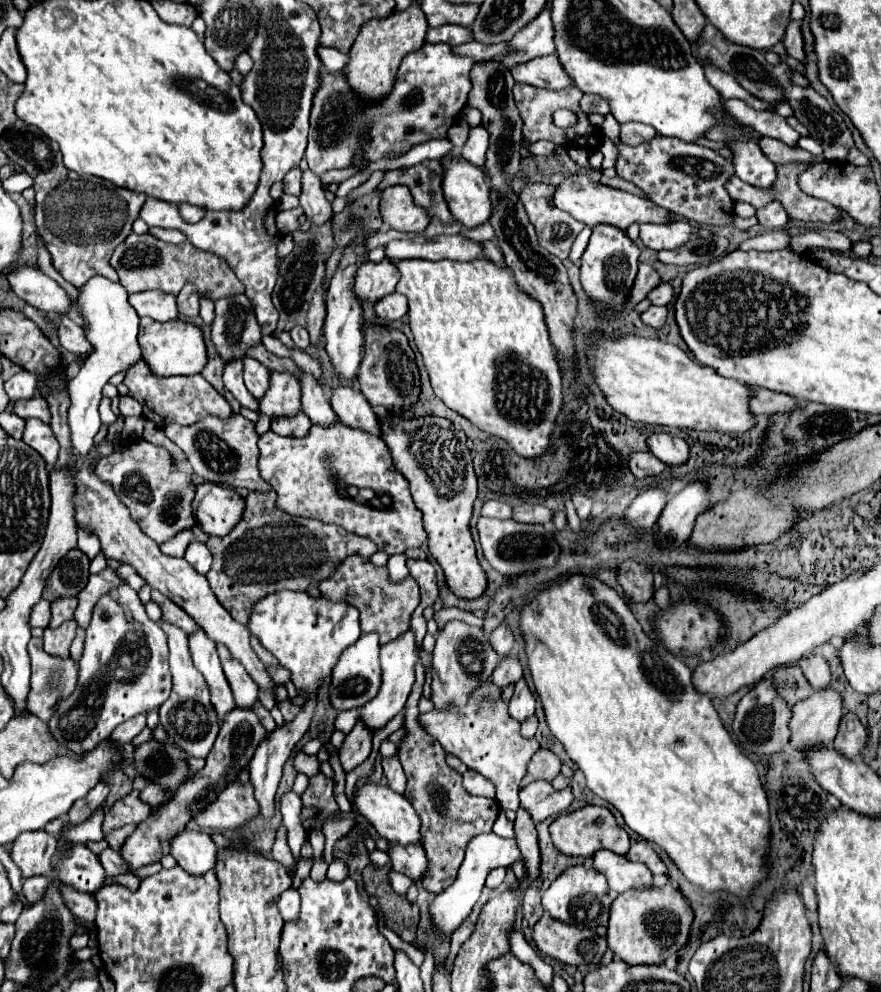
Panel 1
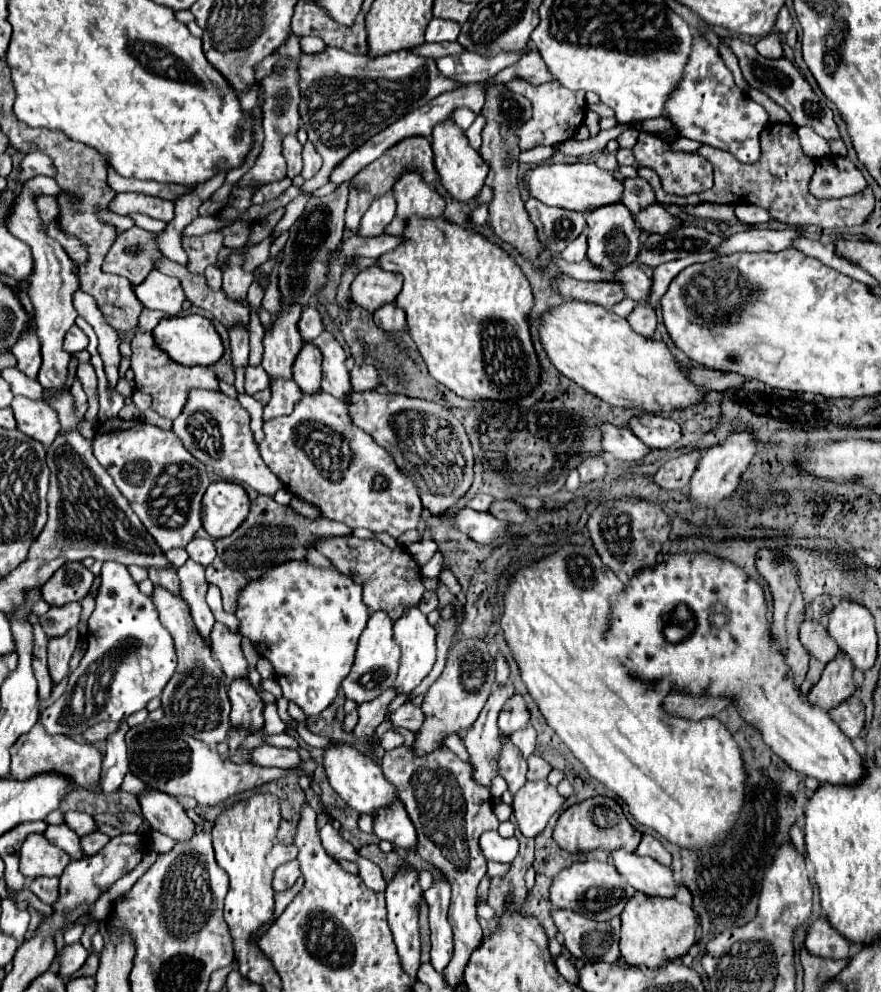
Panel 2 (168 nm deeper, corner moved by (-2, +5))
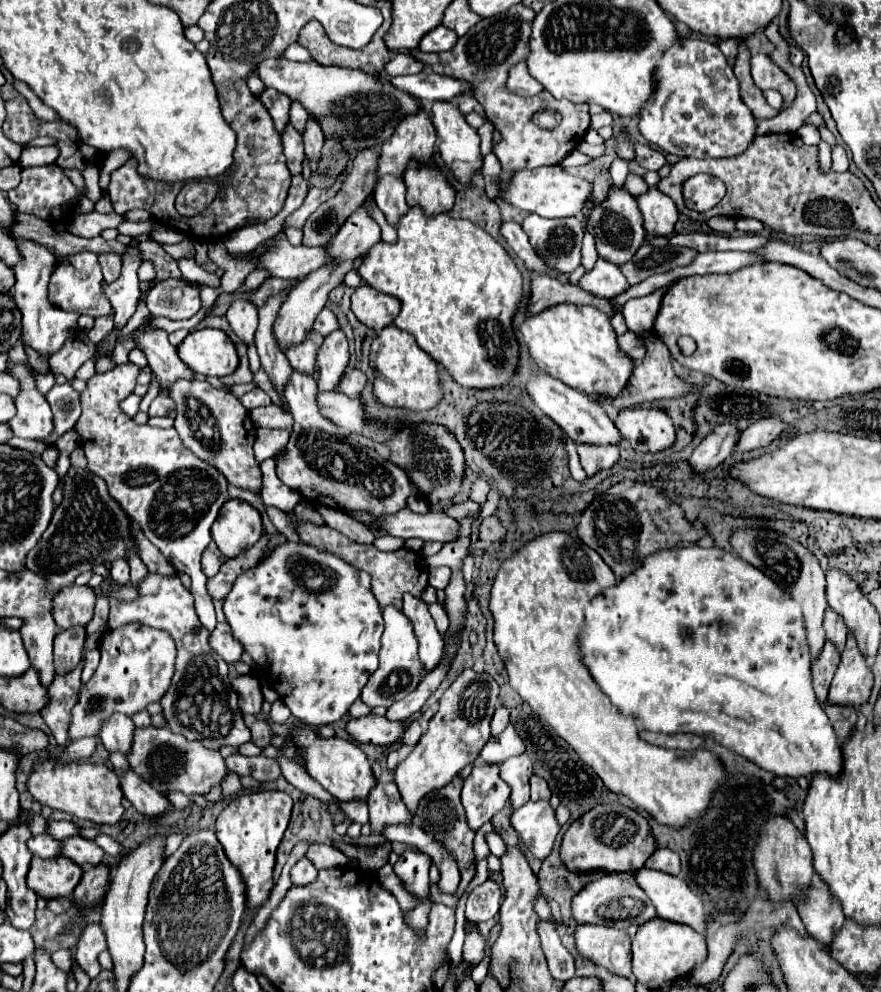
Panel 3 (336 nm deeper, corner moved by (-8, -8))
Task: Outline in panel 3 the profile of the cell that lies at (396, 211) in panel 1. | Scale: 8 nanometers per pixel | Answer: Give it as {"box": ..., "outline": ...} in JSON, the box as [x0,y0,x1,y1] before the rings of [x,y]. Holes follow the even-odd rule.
{"box":[404,164,454,216],"outline":[[[410,164],[404,172],[404,184],[408,188],[408,206],[418,206],[426,216],[436,216],[440,212],[446,214],[454,206],[454,188],[434,164],[428,164],[428,168]]]}

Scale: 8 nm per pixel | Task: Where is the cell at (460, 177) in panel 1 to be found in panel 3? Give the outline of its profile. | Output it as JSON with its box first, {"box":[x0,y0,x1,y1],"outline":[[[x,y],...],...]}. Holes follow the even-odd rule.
{"box":[432,102,482,184],"outline":[[[434,102],[432,106],[432,122],[436,128],[436,136],[438,136],[438,152],[446,164],[446,168],[452,172],[452,176],[460,182],[460,184],[470,184],[472,178],[476,174],[480,174],[482,170],[482,154],[480,154],[480,136],[476,134],[474,128],[470,128],[464,120],[464,116],[460,114],[460,110],[450,102],[450,104],[442,104],[442,102]]]}

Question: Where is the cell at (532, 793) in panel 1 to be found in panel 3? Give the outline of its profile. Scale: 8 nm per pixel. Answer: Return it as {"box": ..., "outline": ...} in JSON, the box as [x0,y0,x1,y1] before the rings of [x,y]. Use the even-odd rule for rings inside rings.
{"box":[510,800,560,860],"outline":[[[546,800],[526,802],[522,808],[514,810],[510,816],[512,828],[518,832],[526,848],[540,860],[544,860],[552,846],[554,838],[560,832],[554,808]]]}

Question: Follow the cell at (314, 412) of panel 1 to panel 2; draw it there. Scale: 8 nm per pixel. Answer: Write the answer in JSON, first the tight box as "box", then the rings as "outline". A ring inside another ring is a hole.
{"box":[292,343,322,393],"outline":[[[304,343],[296,363],[292,365],[292,377],[304,393],[316,393],[320,389],[322,377],[322,355],[316,345]]]}

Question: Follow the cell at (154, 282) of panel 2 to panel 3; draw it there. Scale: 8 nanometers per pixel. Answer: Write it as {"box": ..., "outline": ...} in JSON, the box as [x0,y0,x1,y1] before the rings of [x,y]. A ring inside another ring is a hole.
{"box":[144,280,200,320],"outline":[[[162,280],[144,296],[152,316],[164,316],[170,320],[186,320],[200,308],[200,292],[184,286],[180,280]]]}

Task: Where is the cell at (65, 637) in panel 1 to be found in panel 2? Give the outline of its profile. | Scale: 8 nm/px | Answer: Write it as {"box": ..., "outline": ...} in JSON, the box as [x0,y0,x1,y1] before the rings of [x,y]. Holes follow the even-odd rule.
{"box":[48,629,78,685],"outline":[[[78,629],[68,631],[62,637],[52,637],[48,643],[48,667],[52,675],[52,683],[58,685],[70,673],[70,657],[78,643]]]}

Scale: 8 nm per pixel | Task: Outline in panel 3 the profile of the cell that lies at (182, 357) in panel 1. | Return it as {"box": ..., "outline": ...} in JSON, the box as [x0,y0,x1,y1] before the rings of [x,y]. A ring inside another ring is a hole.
{"box":[178,328,238,376],"outline":[[[204,328],[190,332],[178,346],[180,360],[196,374],[228,376],[238,366],[236,348],[222,330]]]}

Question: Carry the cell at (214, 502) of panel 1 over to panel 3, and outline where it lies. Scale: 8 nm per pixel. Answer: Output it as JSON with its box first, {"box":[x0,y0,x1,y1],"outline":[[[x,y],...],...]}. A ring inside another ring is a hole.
{"box":[212,500,260,558],"outline":[[[228,500],[212,524],[212,540],[228,558],[234,558],[250,548],[260,534],[260,512],[244,500]]]}

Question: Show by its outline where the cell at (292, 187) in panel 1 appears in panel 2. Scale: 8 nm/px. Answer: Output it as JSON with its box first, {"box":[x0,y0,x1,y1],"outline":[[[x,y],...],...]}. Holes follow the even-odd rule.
{"box":[282,135,302,179],"outline":[[[288,135],[284,137],[284,143],[282,143],[282,151],[284,151],[284,159],[288,163],[288,177],[294,179],[296,175],[300,175],[302,171],[302,145],[300,141],[296,139],[296,135]]]}

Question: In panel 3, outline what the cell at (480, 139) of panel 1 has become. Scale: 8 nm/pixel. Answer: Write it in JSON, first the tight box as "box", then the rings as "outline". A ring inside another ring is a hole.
{"box":[478,122,494,156],"outline":[[[486,122],[482,128],[478,128],[478,136],[482,138],[482,156],[492,152],[492,130],[494,130],[494,126],[490,122]]]}

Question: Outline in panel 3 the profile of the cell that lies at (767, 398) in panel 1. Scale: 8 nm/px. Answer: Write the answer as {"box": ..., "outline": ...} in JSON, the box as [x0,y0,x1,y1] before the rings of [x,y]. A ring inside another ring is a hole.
{"box":[612,334,696,410],"outline":[[[646,334],[644,340],[646,340],[646,346],[648,346],[648,352],[646,352],[642,364],[638,364],[638,368],[634,368],[634,376],[630,378],[630,388],[626,388],[626,392],[622,392],[622,396],[616,402],[612,402],[618,410],[634,408],[634,406],[638,406],[642,402],[650,402],[650,400],[682,398],[682,396],[688,396],[690,392],[696,390],[690,382],[686,382],[686,380],[682,380],[674,374],[671,354],[668,352],[666,344],[658,336]]]}

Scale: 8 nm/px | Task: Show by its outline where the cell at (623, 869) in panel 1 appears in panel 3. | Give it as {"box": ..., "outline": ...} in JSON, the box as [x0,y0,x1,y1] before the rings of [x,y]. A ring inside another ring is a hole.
{"box":[634,868,708,934],"outline":[[[650,868],[636,870],[634,878],[652,900],[660,918],[688,924],[700,934],[704,932],[708,918],[704,914],[702,900],[698,900],[684,880],[664,872],[654,872]]]}

